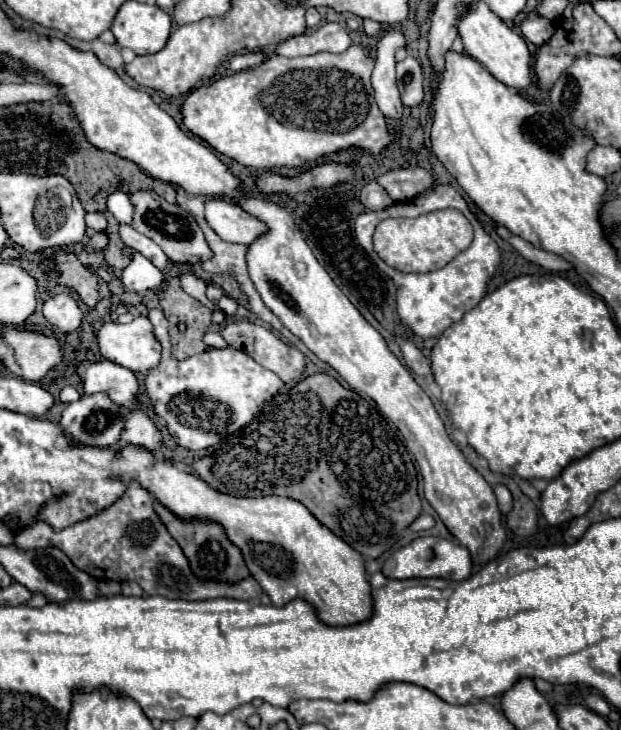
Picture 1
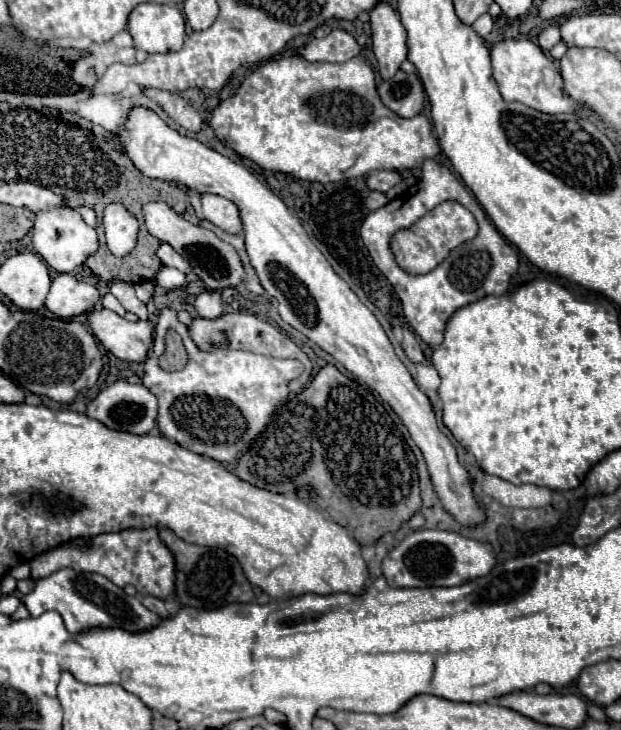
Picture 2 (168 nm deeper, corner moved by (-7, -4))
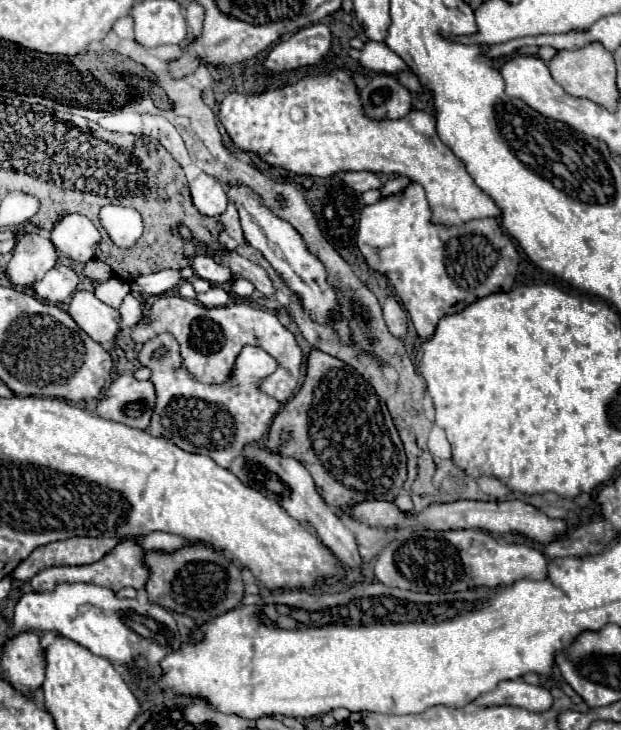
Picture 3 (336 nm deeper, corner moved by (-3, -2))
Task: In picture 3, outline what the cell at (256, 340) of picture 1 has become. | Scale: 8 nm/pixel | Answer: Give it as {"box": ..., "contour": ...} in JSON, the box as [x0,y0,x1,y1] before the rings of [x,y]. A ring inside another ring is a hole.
{"box":[131,296,303,404],"contour":[[[159,296],[135,324],[131,340],[135,344],[145,344],[157,334],[169,332],[175,336],[181,348],[183,368],[203,384],[225,384],[235,368],[235,360],[243,346],[259,346],[277,360],[277,370],[259,382],[259,390],[281,404],[289,400],[297,388],[299,368],[303,362],[301,350],[295,336],[277,320],[275,314],[259,310],[247,304],[227,304],[217,308],[205,308],[199,302],[185,300],[181,296]]]}

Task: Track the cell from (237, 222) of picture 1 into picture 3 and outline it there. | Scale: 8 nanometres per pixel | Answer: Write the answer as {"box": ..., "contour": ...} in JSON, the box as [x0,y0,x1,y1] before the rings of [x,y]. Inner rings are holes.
{"box":[189,172,227,218],"contour":[[[201,172],[189,186],[191,186],[193,204],[197,206],[197,210],[201,214],[217,218],[225,212],[227,194],[225,194],[225,188],[219,180],[215,180],[213,176]]]}

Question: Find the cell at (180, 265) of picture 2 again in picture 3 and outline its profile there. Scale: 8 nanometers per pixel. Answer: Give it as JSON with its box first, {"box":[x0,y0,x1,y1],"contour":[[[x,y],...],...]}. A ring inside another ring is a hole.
{"box":[191,256,233,284],"contour":[[[197,256],[193,260],[191,268],[195,270],[197,276],[201,276],[213,284],[225,284],[225,282],[233,280],[233,272],[227,266],[215,262],[211,256]]]}

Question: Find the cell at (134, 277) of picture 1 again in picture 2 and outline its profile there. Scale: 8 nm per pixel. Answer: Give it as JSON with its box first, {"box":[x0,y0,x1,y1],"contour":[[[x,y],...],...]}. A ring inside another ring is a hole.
{"box":[153,266,187,290],"contour":[[[161,266],[155,276],[153,276],[153,284],[155,288],[165,288],[165,290],[173,290],[173,288],[181,288],[187,284],[187,276],[175,268],[167,268]]]}

